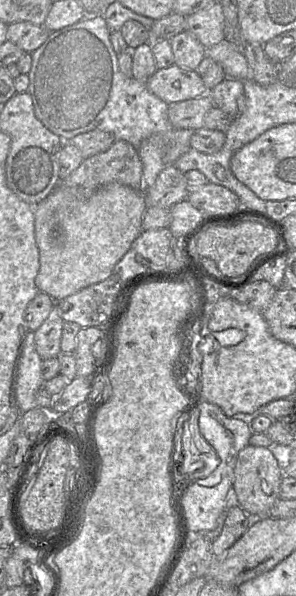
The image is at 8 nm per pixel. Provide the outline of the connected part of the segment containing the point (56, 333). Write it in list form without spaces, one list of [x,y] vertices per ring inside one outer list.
[[[55,303],[47,319],[35,331],[36,351],[42,360],[57,357],[62,353],[60,346],[63,324],[64,320]]]

